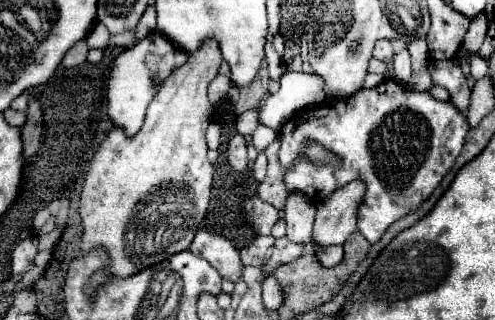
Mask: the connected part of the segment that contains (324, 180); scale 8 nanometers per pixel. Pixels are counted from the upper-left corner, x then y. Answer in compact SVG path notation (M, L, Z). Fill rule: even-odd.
M386 79L382 81L382 85L376 85L374 89L360 89L346 99L332 99L328 103L308 108L302 113L300 111L286 125L282 125L278 155L280 155L280 165L286 169L284 185L288 193L300 191L312 203L318 203L326 199L334 189L354 181L356 177L364 179L366 197L358 209L358 231L370 243L376 243L384 235L390 223L404 217L408 211L416 209L440 185L442 177L448 173L448 169L460 155L468 129L470 127L466 123L466 117L460 113L458 107L454 107L452 101L438 101L430 93L418 93L406 85L396 83L394 79ZM304 139L312 139L330 149L332 153L340 155L342 165L312 167L310 163L296 163L294 169L290 169L292 161L298 159L298 151Z

